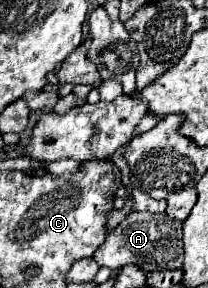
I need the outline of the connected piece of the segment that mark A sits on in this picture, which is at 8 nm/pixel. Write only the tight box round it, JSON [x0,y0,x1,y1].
[92,212,182,270]

